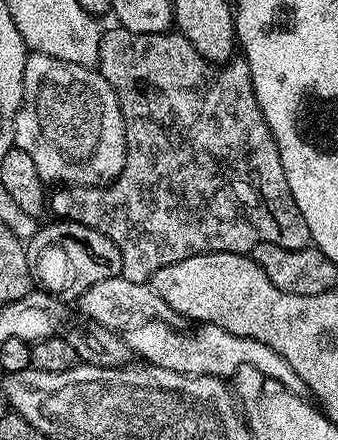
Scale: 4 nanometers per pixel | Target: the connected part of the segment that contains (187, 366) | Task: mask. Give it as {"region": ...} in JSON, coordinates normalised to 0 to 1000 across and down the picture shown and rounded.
{"region":[[[482,725],[432,730],[420,739],[396,739],[373,752],[373,768],[391,786],[391,805],[405,818],[444,825],[456,834],[503,839],[515,848],[541,852],[627,852],[639,861],[695,855],[704,839],[737,834],[763,839],[793,861],[822,866],[846,875],[870,895],[896,900],[905,882],[893,857],[846,830],[799,784],[775,784],[775,775],[743,770],[740,766],[704,766],[692,757],[669,757],[630,734],[595,734],[577,748],[583,752],[530,752],[521,743],[506,743],[506,732]]]}

